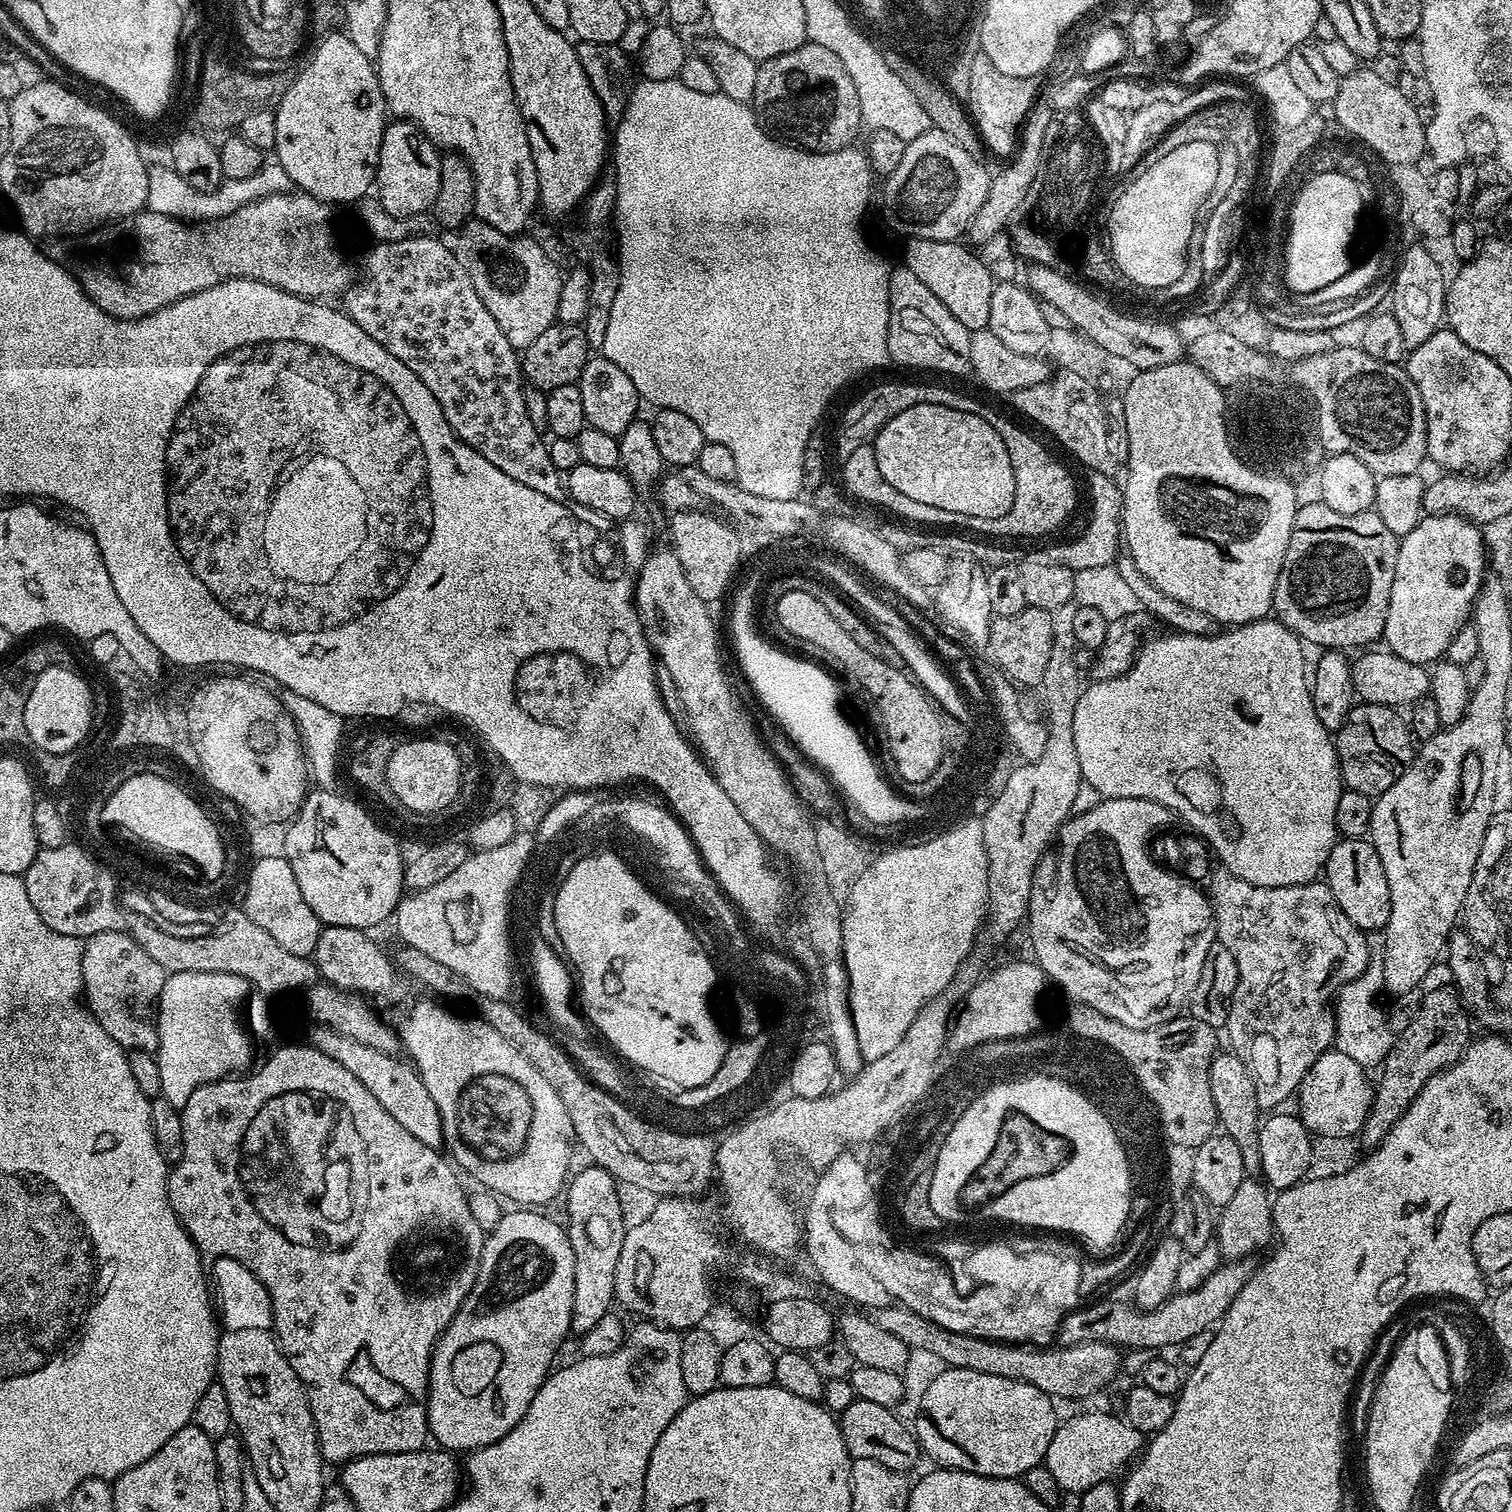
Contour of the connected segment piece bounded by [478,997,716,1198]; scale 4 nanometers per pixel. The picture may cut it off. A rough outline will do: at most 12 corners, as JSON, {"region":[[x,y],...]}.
{"region":[[511,1001],[479,1017],[558,1093],[597,1167],[653,1196],[699,1197],[704,1139],[668,1135],[528,1022]]}

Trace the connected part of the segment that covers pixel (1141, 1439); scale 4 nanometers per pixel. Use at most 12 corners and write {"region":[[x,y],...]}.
{"region":[[1123,1417],[1057,1425],[1045,1456],[1061,1491],[1109,1481],[1146,1444]]}

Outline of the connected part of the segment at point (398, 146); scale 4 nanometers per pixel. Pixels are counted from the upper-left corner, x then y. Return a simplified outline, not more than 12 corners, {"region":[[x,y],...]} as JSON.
{"region":[[418,125],[382,134],[375,195],[390,214],[427,213],[441,149]]}

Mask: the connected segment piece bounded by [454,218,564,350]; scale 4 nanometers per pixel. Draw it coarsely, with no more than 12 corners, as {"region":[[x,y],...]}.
{"region":[[473,218],[454,244],[523,350],[557,323],[563,275],[539,239]]}

